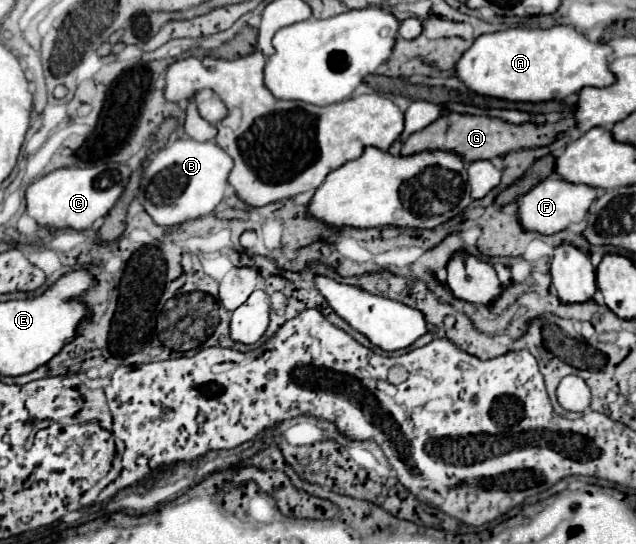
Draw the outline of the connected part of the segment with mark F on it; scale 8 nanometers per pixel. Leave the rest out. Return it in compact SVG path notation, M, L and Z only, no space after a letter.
M552 174L546 180L542 180L538 186L534 186L528 194L522 196L522 206L518 210L520 224L524 230L534 230L540 234L560 232L560 230L568 228L568 224L582 222L586 218L590 206L594 204L594 198L598 198L596 188L584 186L584 184L572 184L572 182L566 182L564 178L560 178L558 174Z

